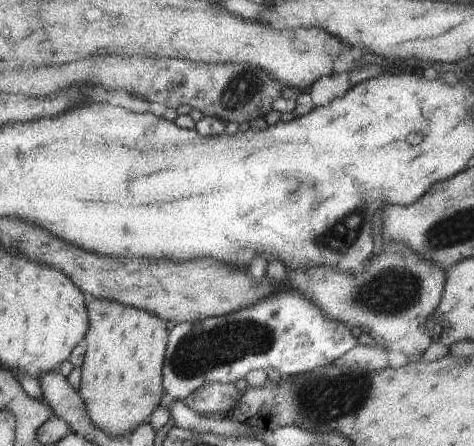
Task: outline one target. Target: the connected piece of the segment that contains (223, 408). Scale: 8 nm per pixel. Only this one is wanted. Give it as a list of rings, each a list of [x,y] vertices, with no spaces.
[[[204,384],[184,402],[200,412],[200,416],[230,416],[240,396],[242,392],[234,384]]]

